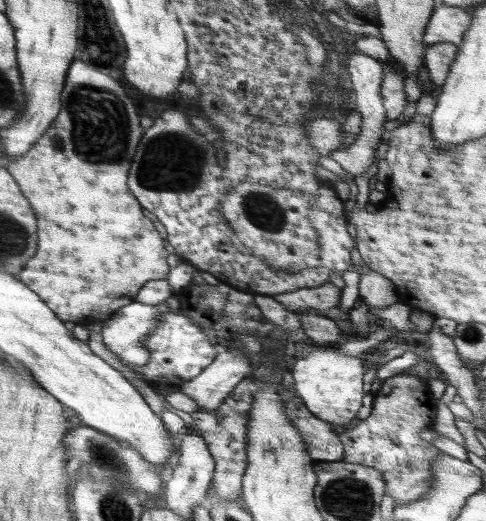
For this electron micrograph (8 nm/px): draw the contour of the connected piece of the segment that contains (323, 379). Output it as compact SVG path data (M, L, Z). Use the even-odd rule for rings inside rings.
M312 347L310 352L298 355L297 360L292 371L296 393L314 416L334 425L348 425L357 417L358 410L363 404L364 375L367 371L365 362L360 357L346 355L333 347Z

